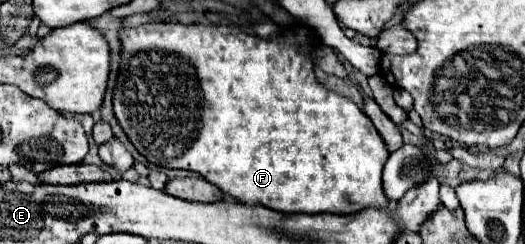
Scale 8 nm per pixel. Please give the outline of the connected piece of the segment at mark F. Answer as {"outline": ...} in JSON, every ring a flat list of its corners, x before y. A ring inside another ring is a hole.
{"outline":[[148,23,138,27,124,27,118,33,122,51,120,51,120,73,114,87,114,115,136,147,140,155,144,155,152,165,160,165,166,169,188,169,200,173,206,181,220,187,226,195,248,203,248,205,264,205,268,209,276,209,282,213,358,213,362,209,380,209,388,205,388,197,382,189,382,167,388,159,388,151,384,147,382,137,376,133,372,121,356,107,356,103,348,97,342,97,324,85,318,83,314,75,314,61,310,51,320,45,320,37,310,27,292,27,284,33,272,35,272,39,260,39,254,35,242,33,238,27,226,25,182,25,182,23]]}

